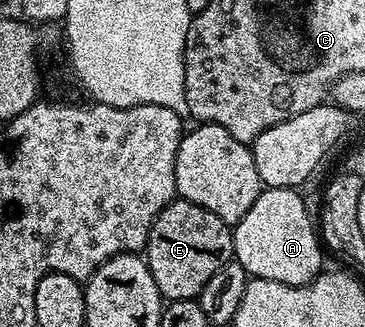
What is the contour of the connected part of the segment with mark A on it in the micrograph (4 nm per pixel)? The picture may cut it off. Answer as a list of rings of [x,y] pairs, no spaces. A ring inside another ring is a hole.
[[[265,188],[259,194],[259,198],[255,198],[255,206],[251,206],[251,210],[247,210],[247,214],[243,214],[241,221],[233,228],[234,257],[250,277],[283,282],[287,286],[303,286],[321,275],[323,244],[319,239],[314,217],[313,220],[309,217],[309,212],[305,209],[305,200],[299,193],[297,188]]]

